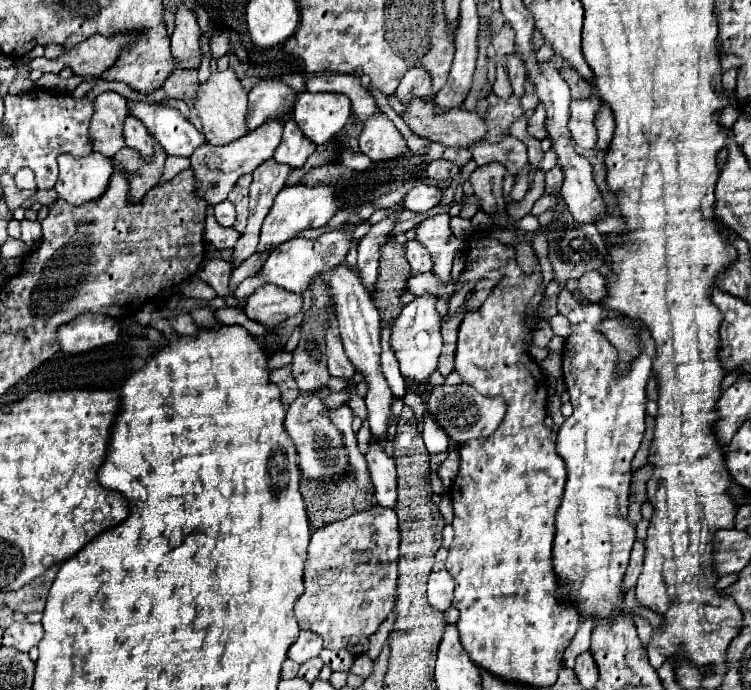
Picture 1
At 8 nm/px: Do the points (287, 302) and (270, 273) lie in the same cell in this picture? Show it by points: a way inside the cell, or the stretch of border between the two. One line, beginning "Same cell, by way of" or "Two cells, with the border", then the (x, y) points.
Two cells, with the border (243, 304), (260, 287), (263, 287), (267, 284), (277, 285), (282, 289), (286, 289), (286, 291), (302, 294)

